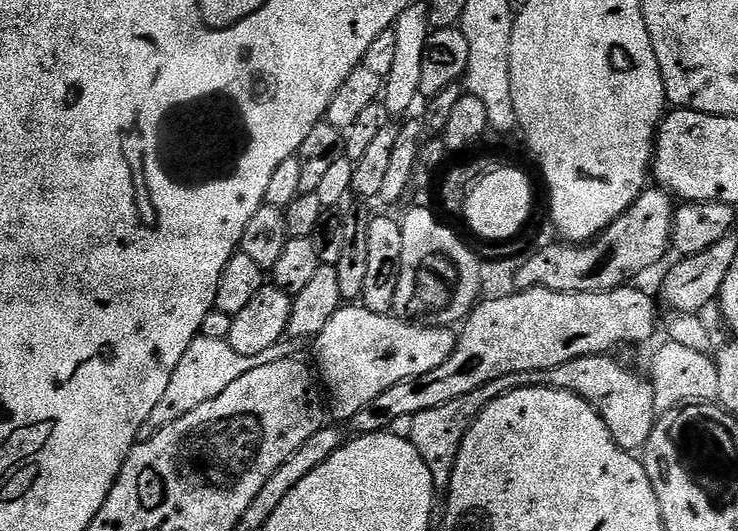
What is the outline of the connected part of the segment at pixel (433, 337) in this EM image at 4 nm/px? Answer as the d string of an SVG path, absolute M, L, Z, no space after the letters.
M363 306L340 307L334 318L330 318L330 322L326 322L326 326L322 326L322 330L314 337L317 364L315 367L318 369L323 391L330 401L331 415L333 412L338 419L351 421L352 416L362 410L362 406L374 402L374 398L390 390L390 386L414 378L418 374L427 374L437 366L442 366L442 362L446 362L446 358L450 358L454 350L456 337L457 333L448 326L425 326L402 320L395 314L379 316Z

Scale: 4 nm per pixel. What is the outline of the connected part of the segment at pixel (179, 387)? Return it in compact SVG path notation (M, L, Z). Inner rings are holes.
M197 336L190 342L190 346L186 346L186 354L182 354L182 359L179 360L170 378L170 383L162 393L162 399L154 405L150 418L146 418L140 431L140 440L154 438L158 430L170 426L170 422L178 422L178 418L186 418L186 414L190 414L190 410L198 410L202 402L210 402L210 398L218 398L218 394L222 394L226 386L238 382L242 374L250 374L250 370L258 366L266 366L273 358L272 352L263 352L257 356L238 354L238 350L234 350L234 346L230 346L227 340Z

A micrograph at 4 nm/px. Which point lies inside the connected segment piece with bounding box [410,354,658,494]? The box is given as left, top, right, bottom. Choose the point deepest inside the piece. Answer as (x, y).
(624, 400)

